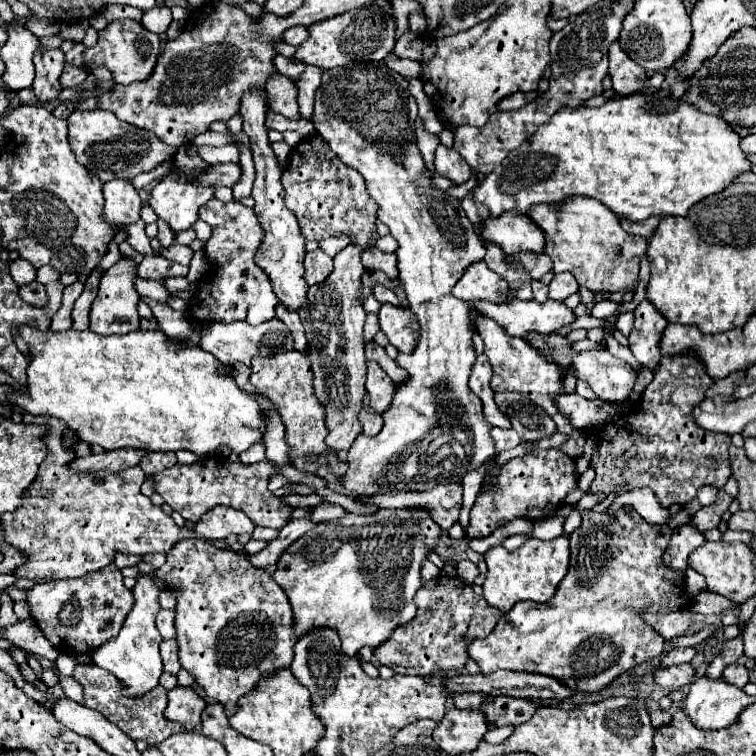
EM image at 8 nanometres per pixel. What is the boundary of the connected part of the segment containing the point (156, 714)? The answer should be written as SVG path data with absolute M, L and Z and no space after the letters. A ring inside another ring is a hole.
M77 664L73 672L73 680L77 680L85 690L85 706L101 712L107 720L117 724L131 740L145 740L149 748L157 748L165 738L177 732L185 732L179 722L167 720L163 710L167 706L167 690L159 684L143 696L127 696L125 686L107 670L101 670L97 664Z

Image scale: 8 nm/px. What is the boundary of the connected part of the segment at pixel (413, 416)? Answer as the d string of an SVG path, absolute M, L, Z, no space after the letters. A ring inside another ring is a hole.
M355 62L353 66L325 70L311 114L317 134L329 142L329 148L343 164L355 168L365 178L371 198L379 204L379 220L389 226L389 234L399 242L395 252L399 280L405 288L409 308L421 324L421 338L415 352L399 352L397 356L397 364L407 370L407 378L397 386L397 394L383 414L385 424L381 432L373 438L359 434L347 452L347 472L341 477L334 474L324 477L328 483L339 483L365 496L377 494L373 482L385 474L385 466L399 462L403 448L409 442L427 438L427 432L433 428L453 432L453 440L439 448L441 462L431 464L427 476L413 476L407 484L399 478L399 482L393 482L393 490L425 492L445 480L459 482L463 474L479 468L497 454L489 438L491 424L483 416L483 404L467 386L477 358L469 320L471 304L455 298L451 292L465 266L483 260L487 250L461 208L461 200L433 188L433 178L427 174L429 170L417 148L417 102L407 86L409 82L385 62Z

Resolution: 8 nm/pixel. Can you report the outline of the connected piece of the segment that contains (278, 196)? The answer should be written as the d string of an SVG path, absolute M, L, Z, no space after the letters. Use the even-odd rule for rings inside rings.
M257 92L245 94L243 104L241 104L241 114L243 114L243 132L249 136L249 146L253 152L253 162L255 162L255 172L257 172L251 196L255 198L255 214L257 218L261 218L261 226L265 230L261 250L257 252L257 264L269 274L279 302L297 310L301 308L301 302L305 302L305 292L309 288L303 280L305 240L301 236L297 218L285 206L285 190L281 184L283 166L279 164L275 152L271 150L271 142L267 138L267 128L265 128L267 110L265 110L265 100L261 98L261 94Z

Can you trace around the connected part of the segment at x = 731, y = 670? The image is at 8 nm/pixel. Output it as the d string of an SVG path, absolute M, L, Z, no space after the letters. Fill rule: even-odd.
M729 664L723 670L723 676L727 682L735 684L737 688L743 688L749 682L749 670L745 666L739 666L739 664Z

